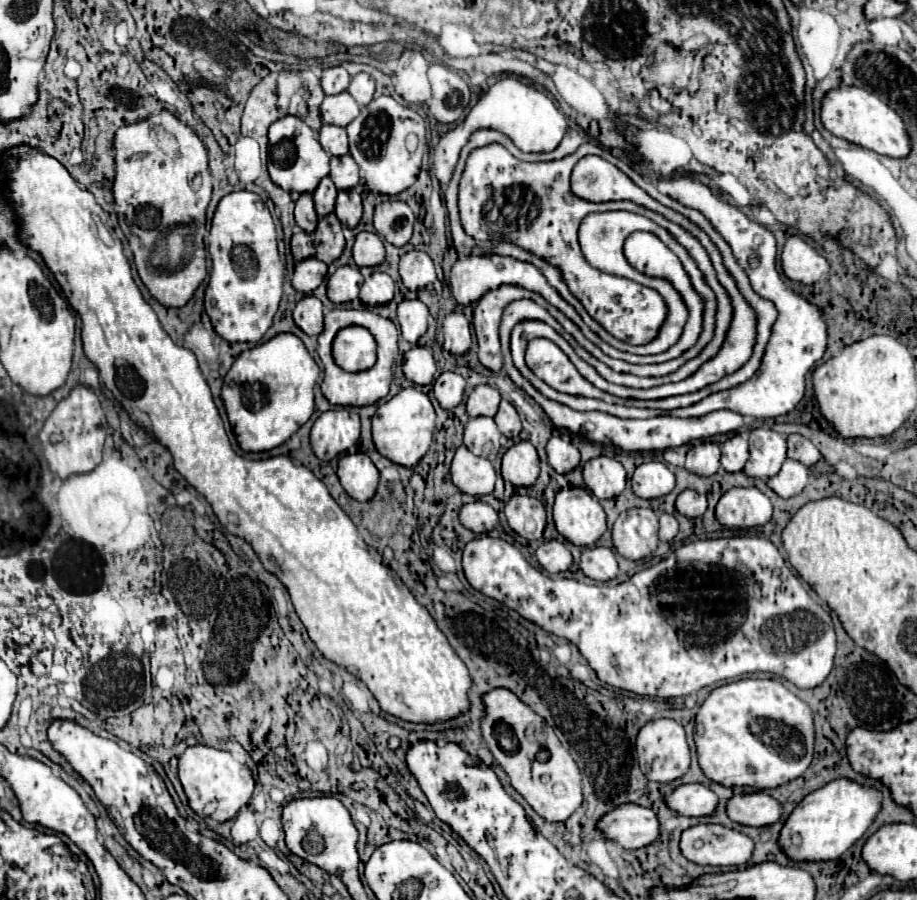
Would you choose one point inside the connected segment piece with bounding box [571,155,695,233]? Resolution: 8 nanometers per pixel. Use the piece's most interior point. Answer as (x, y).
(594, 179)

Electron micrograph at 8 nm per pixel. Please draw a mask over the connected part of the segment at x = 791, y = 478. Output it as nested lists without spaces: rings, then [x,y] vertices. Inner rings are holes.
[[[787,459],[787,461],[783,463],[781,471],[779,471],[775,477],[767,479],[767,485],[769,485],[779,497],[789,499],[789,497],[799,495],[799,493],[805,489],[807,481],[809,481],[809,469],[807,469],[803,463],[799,463],[799,461]]]

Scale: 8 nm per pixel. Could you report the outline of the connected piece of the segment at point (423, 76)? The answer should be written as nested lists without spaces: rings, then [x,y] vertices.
[[[405,49],[397,61],[397,69],[393,73],[395,91],[407,103],[425,103],[431,95],[429,79],[427,79],[429,61],[421,51]]]

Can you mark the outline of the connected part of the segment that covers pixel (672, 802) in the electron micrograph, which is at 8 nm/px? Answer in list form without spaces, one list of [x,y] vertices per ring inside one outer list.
[[[681,785],[669,795],[669,807],[685,817],[707,817],[717,811],[719,797],[707,785]]]

